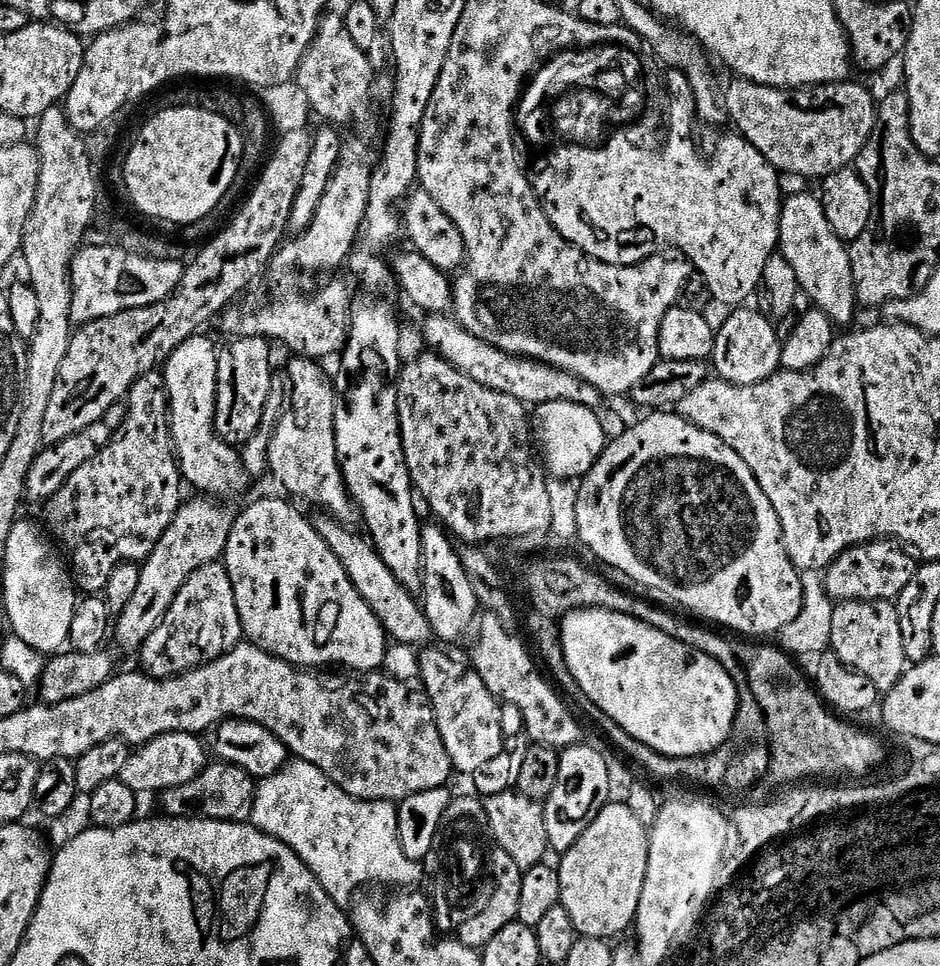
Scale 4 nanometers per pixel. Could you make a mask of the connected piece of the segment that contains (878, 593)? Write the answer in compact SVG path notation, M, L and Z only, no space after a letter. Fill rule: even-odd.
M881 538L867 544L857 544L855 548L847 548L841 556L837 556L823 573L824 584L827 593L836 602L895 601L902 594L902 590L910 586L910 578L914 578L917 567L917 557L907 547L887 538Z

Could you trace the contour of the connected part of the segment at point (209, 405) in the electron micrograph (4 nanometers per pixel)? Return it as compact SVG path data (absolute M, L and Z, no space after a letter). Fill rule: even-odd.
M204 334L192 336L182 346L178 346L168 355L167 360L162 365L162 379L164 381L164 390L168 394L168 423L172 430L172 446L176 449L176 463L180 466L180 475L185 481L188 480L197 488L197 493L207 494L212 498L224 498L220 496L240 496L248 488L250 477L244 468L244 461L241 460L241 453L233 445L225 444L224 439L216 433L216 383L218 382L218 344L212 340L207 340Z

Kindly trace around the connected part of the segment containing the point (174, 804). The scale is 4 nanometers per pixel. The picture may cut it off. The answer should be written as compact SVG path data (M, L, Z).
M212 762L198 778L194 778L194 782L166 790L159 800L164 807L163 815L174 820L217 820L243 824L252 819L257 787L257 781L246 774L246 770L233 764Z

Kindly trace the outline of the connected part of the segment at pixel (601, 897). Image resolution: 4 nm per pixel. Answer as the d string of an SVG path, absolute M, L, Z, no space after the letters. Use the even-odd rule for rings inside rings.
M608 804L590 822L590 830L570 846L570 850L559 857L558 871L561 882L559 905L564 907L570 916L575 931L581 937L589 936L599 940L611 941L612 936L620 936L636 923L638 902L642 898L642 886L646 882L646 866L648 865L648 833L638 820L638 816L630 810L628 804Z

